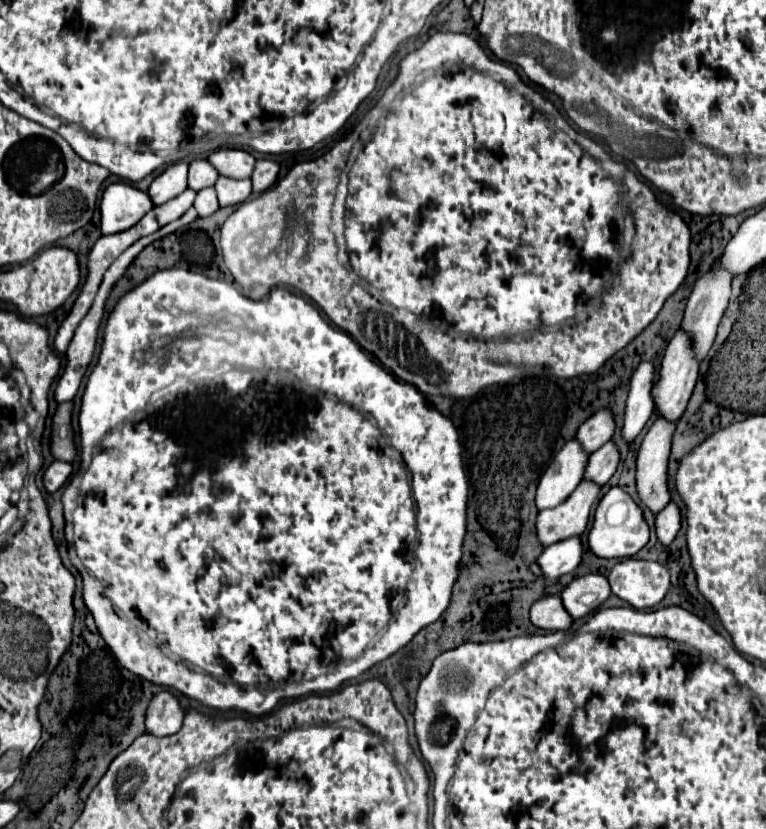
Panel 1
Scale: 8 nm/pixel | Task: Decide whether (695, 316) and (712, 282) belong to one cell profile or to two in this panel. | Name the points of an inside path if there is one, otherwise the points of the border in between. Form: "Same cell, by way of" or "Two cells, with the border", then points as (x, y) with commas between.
Same cell, by way of (708, 301)

